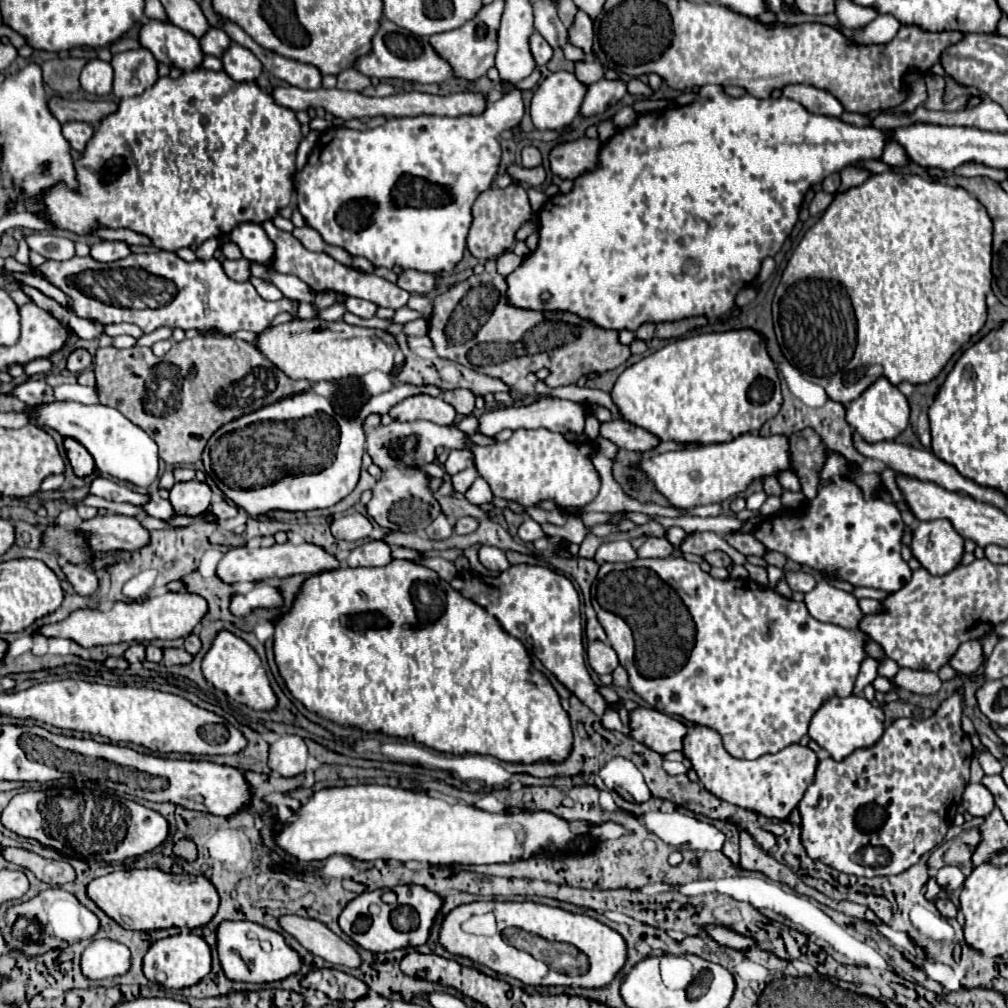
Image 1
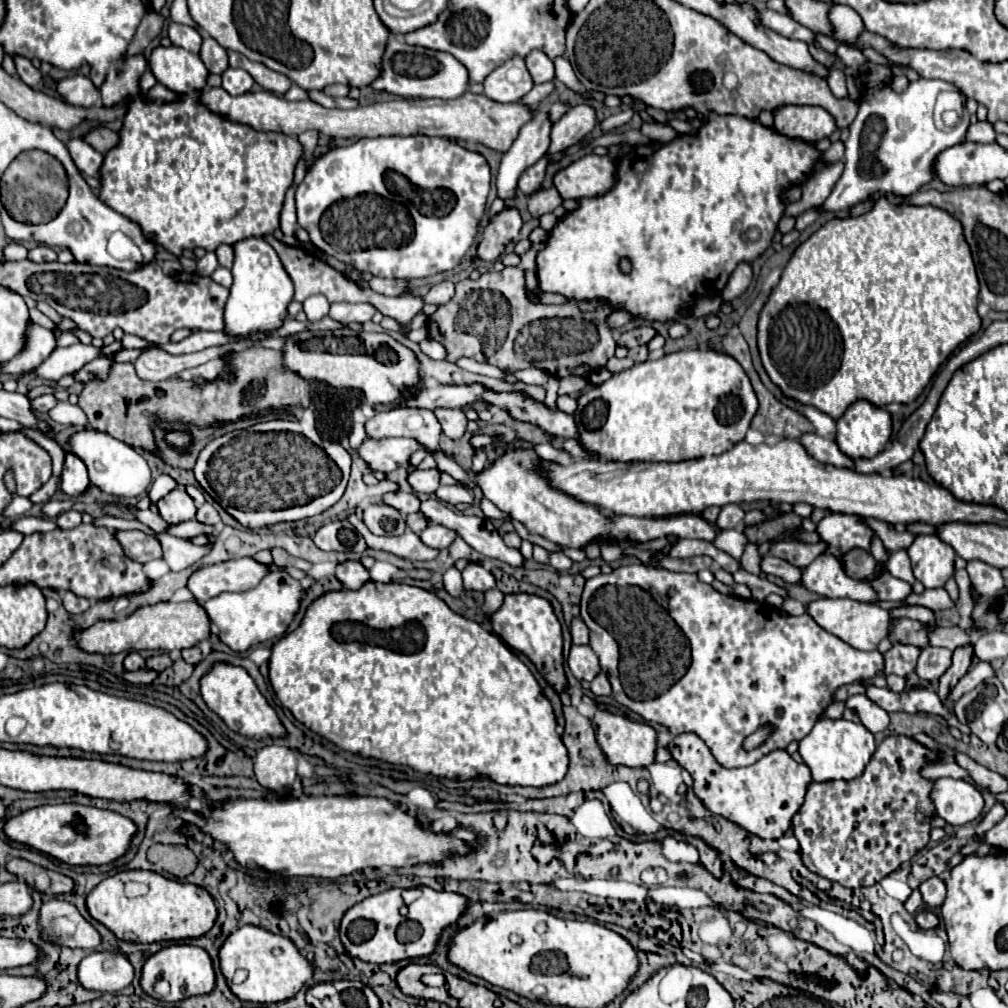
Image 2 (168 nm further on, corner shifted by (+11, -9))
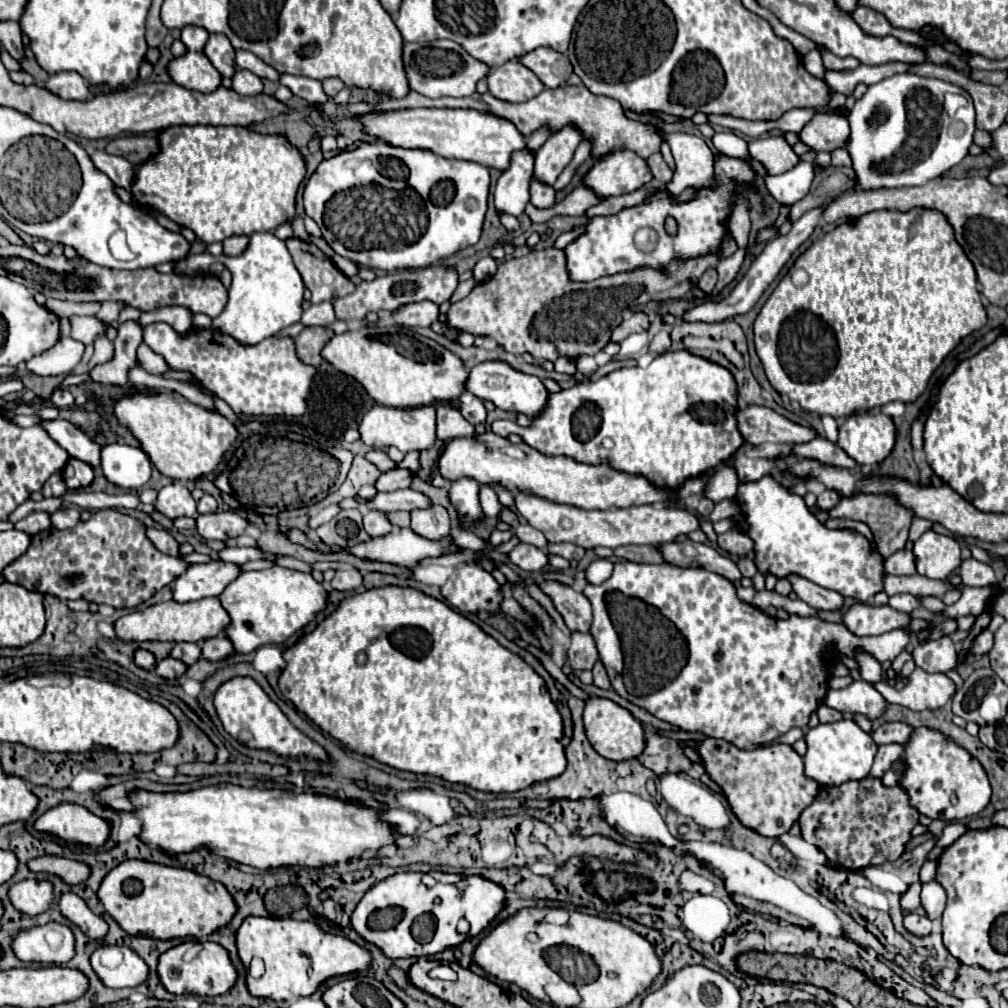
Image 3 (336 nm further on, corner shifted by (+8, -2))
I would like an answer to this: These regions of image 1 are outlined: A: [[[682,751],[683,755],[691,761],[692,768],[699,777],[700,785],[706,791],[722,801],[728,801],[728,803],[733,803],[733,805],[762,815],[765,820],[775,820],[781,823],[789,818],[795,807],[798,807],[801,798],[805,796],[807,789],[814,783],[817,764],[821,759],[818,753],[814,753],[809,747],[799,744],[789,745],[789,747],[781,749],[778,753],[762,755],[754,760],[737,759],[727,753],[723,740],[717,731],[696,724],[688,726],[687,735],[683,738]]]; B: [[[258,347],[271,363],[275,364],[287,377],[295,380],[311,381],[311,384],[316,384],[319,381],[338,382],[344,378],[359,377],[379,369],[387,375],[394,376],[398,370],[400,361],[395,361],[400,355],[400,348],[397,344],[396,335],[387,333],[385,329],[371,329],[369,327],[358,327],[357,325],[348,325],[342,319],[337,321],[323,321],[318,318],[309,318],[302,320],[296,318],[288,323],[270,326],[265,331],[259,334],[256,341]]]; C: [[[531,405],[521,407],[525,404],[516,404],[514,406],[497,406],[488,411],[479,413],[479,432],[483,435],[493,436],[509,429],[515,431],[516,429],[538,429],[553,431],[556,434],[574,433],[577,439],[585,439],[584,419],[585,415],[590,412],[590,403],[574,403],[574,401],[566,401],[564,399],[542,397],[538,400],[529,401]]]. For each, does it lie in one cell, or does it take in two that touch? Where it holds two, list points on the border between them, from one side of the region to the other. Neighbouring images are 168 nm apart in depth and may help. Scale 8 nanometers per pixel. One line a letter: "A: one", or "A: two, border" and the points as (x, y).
A: one
B: one
C: one

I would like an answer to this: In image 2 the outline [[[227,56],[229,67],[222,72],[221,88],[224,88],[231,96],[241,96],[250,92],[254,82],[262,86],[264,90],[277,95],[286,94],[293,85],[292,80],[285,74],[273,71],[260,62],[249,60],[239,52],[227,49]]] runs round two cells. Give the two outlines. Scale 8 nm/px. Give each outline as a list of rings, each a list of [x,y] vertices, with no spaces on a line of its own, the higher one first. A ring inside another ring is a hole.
[[[227,49],[227,56],[229,58],[229,66],[244,69],[259,86],[262,86],[268,92],[284,95],[293,85],[292,80],[288,79],[285,74],[273,71],[268,66],[260,64],[260,62],[249,60],[246,56],[239,54],[239,52]]]
[[[232,66],[222,72],[221,78],[221,88],[224,88],[231,96],[241,96],[246,92],[250,92],[255,82],[252,76],[248,75],[248,72],[245,72],[244,69]]]

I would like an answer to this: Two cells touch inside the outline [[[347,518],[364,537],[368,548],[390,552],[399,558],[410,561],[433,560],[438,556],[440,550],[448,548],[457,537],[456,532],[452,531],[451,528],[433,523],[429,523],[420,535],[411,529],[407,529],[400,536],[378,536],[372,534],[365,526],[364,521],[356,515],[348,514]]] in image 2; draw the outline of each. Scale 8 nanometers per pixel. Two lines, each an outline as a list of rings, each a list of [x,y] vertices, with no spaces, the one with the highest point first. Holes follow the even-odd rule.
[[[348,514],[349,522],[358,529],[358,532],[366,540],[368,548],[377,551],[390,552],[399,558],[405,558],[410,561],[429,561],[438,556],[439,550],[426,546],[420,536],[411,529],[407,529],[400,536],[378,536],[372,534],[364,521],[354,514]]]
[[[429,523],[419,536],[426,546],[440,551],[448,548],[456,540],[457,534],[451,528],[442,526],[442,524]]]

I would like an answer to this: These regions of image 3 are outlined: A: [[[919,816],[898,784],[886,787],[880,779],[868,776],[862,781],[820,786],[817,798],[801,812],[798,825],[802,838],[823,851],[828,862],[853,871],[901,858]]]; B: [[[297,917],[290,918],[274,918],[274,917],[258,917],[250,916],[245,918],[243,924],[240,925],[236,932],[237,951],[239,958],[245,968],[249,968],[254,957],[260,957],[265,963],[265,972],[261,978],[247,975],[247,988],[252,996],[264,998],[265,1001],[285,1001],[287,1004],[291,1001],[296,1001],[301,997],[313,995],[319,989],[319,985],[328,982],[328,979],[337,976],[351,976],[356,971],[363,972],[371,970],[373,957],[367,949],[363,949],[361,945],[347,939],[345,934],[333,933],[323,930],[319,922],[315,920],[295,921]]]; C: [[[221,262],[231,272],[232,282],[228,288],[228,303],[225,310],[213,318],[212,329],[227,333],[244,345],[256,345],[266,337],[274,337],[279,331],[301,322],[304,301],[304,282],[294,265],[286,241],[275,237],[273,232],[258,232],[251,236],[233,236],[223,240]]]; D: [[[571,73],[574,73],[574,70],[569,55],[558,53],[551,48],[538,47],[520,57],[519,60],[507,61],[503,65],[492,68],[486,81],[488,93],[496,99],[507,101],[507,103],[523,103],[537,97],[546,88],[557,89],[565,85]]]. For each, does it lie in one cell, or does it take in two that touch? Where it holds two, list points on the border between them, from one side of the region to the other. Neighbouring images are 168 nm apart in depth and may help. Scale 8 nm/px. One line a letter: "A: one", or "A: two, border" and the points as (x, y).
A: one
B: one
C: two, border (250, 236), (246, 248), (239, 254), (234, 256), (223, 255)
D: two, border (517, 60), (524, 64), (546, 87)

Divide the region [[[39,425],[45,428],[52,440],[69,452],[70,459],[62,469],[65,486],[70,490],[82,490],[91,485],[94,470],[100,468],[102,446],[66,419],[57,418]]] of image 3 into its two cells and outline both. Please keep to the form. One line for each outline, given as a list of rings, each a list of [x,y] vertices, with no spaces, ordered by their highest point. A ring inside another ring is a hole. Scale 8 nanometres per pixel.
[[[60,418],[44,421],[39,425],[45,428],[52,440],[57,441],[65,451],[69,452],[70,457],[91,465],[94,470],[100,468],[102,446],[93,441],[87,432]]]
[[[70,457],[62,469],[62,476],[68,489],[82,490],[91,485],[94,479],[94,469],[91,465]]]

